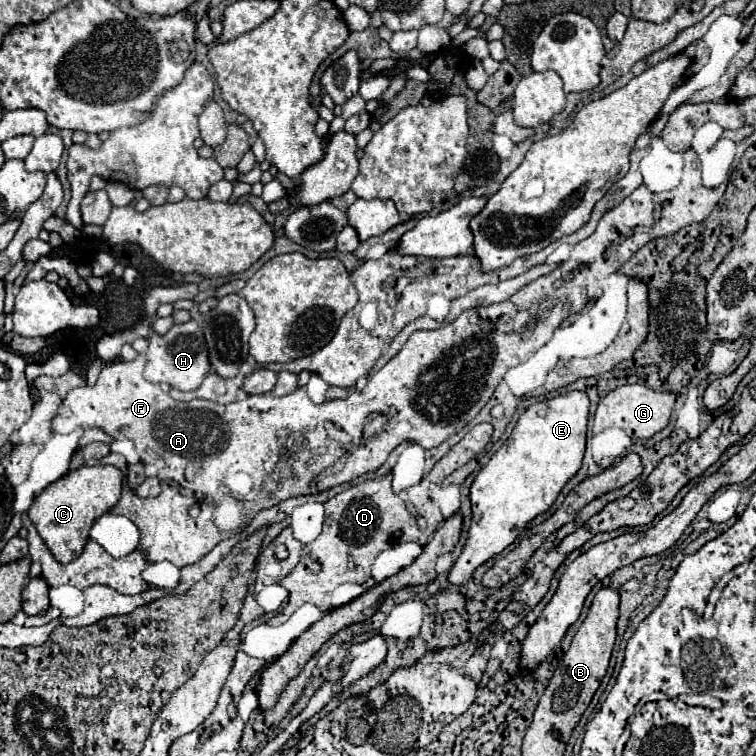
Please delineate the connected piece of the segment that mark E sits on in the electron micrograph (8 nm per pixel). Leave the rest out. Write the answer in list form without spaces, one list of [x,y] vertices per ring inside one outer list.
[[[579,390],[531,404],[521,414],[509,440],[493,454],[487,466],[473,480],[469,494],[473,522],[463,552],[449,572],[451,584],[465,584],[477,566],[501,554],[537,514],[547,512],[555,504],[561,488],[581,468],[587,416],[589,398]]]

